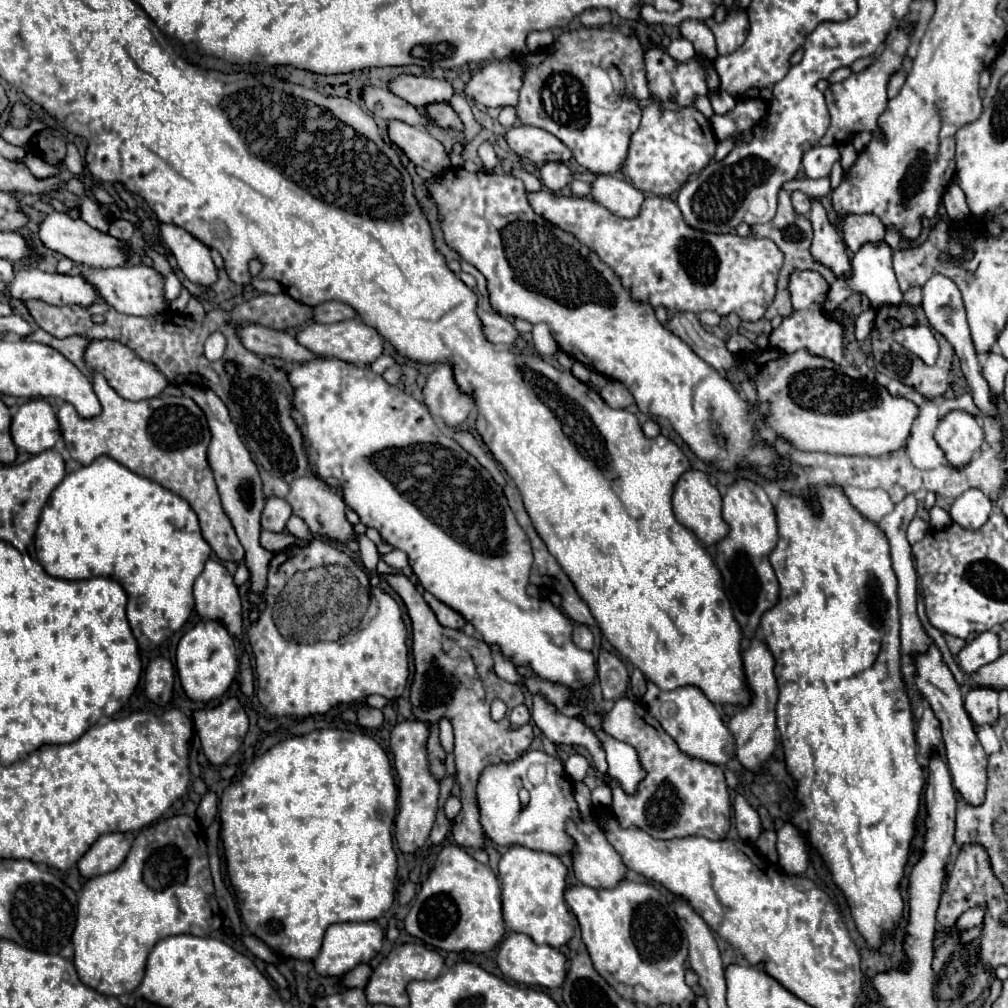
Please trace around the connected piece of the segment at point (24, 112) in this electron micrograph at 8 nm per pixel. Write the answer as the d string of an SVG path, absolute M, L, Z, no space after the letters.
M16 103L12 107L12 125L14 127L24 127L24 125L28 125L28 119L30 119L30 109L22 103Z

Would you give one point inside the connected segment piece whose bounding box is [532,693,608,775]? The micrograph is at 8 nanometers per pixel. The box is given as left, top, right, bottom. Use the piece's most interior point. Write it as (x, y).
(569, 730)

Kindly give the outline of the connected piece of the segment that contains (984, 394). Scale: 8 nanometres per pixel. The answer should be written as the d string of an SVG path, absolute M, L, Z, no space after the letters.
M932 275L926 285L922 287L922 307L924 307L924 313L930 321L930 325L940 331L954 347L956 355L960 357L960 363L962 363L962 373L966 375L966 381L970 385L970 391L972 391L972 399L974 399L974 405L988 417L998 417L998 407L992 399L992 391L988 387L988 381L984 379L982 371L980 371L980 365L978 365L978 353L974 349L974 343L970 339L970 329L968 329L968 323L966 323L966 311L964 311L964 305L962 305L962 297L960 297L960 289L956 287L956 283L952 279L948 279L946 275Z

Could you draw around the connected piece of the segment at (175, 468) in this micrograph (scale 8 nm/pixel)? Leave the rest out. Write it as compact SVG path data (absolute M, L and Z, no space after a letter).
M94 373L92 383L102 403L102 413L98 417L80 419L70 403L62 403L58 409L62 437L72 459L82 465L90 465L96 457L108 455L130 471L152 479L172 493L184 497L198 515L202 535L210 543L212 551L220 559L240 561L244 557L244 549L230 519L222 511L214 475L208 463L208 445L212 435L204 411L190 397L162 395L144 401L128 401L120 397L100 373Z

